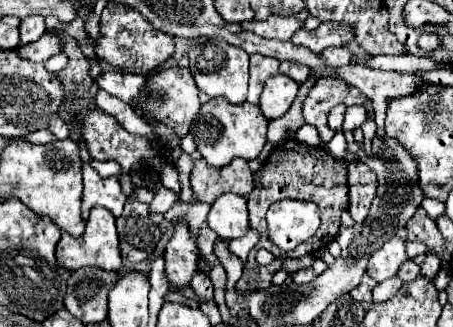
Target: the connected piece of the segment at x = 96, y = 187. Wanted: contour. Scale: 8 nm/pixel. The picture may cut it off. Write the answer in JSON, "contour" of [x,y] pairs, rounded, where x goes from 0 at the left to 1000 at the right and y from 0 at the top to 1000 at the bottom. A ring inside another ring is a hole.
{"contour":[[[185,498],[181,529],[185,529],[181,664],[194,670],[199,639],[212,633],[212,627],[238,639],[252,664],[265,664],[269,639],[274,639],[274,621],[278,621],[278,596],[274,596],[269,572],[265,572],[265,547],[260,541],[230,547],[194,498]]]}

